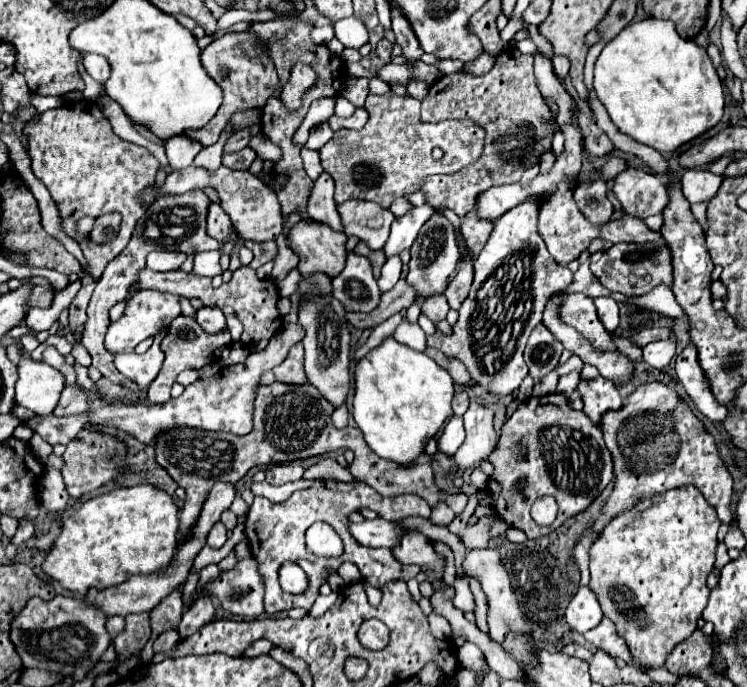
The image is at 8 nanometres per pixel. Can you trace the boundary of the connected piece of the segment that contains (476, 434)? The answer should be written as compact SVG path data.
M470 402L464 414L464 428L466 440L454 454L454 462L458 464L458 472L478 466L482 460L488 460L490 454L496 450L498 434L492 422L492 410L484 404Z

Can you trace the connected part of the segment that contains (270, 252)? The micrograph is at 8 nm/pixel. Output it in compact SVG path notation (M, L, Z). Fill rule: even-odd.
M268 240L268 242L244 242L246 248L250 248L254 252L254 260L248 264L252 270L256 270L258 266L270 262L274 256L276 256L276 242L274 240Z

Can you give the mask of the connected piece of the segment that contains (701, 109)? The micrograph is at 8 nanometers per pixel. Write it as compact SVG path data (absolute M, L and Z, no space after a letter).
M652 18L632 22L606 42L594 66L594 90L620 132L658 152L674 152L678 146L718 124L724 114L722 84L706 48L698 46L694 40L680 38L670 20Z

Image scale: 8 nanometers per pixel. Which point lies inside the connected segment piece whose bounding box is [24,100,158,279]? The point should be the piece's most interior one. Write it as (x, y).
(90, 171)

